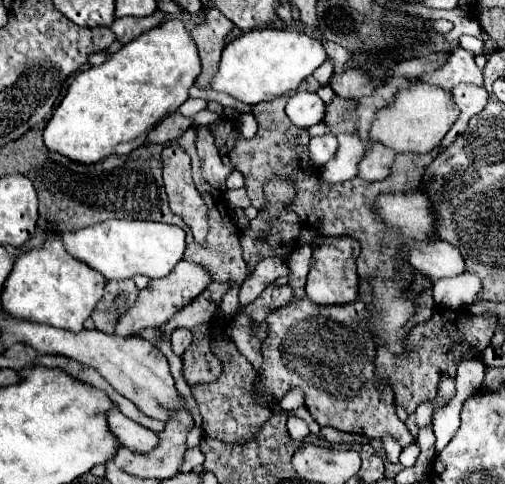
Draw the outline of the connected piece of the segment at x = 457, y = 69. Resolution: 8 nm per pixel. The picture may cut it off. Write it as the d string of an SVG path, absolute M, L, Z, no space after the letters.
M455 47L449 61L441 69L415 79L427 81L431 85L441 85L445 91L451 91L459 83L473 83L483 87L483 73L475 65L475 53L463 47Z

